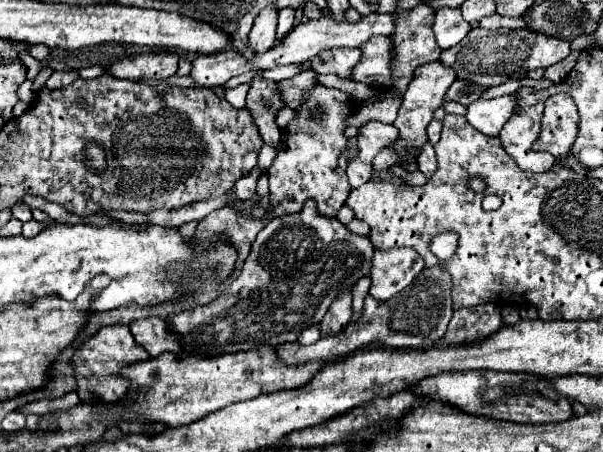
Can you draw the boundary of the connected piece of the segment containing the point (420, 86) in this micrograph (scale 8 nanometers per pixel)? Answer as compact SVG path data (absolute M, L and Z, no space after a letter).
M433 61L433 63L421 65L421 67L415 69L415 73L417 73L417 75L415 75L413 81L409 83L409 87L407 87L407 91L405 91L405 95L403 95L403 103L401 103L401 107L399 107L399 115L397 115L397 119L395 119L395 123L393 123L393 125L399 129L401 135L397 137L397 141L395 141L393 145L389 145L389 149L395 151L395 153L401 157L401 161L399 161L397 165L399 165L401 169L405 169L405 171L417 171L417 155L419 155L419 153L409 153L409 149L421 151L421 147L427 143L427 133L425 133L425 129L427 129L429 121L433 119L435 109L439 109L439 107L443 105L443 97L445 97L449 85L455 81L453 69L445 69L445 67L441 65L441 61Z

